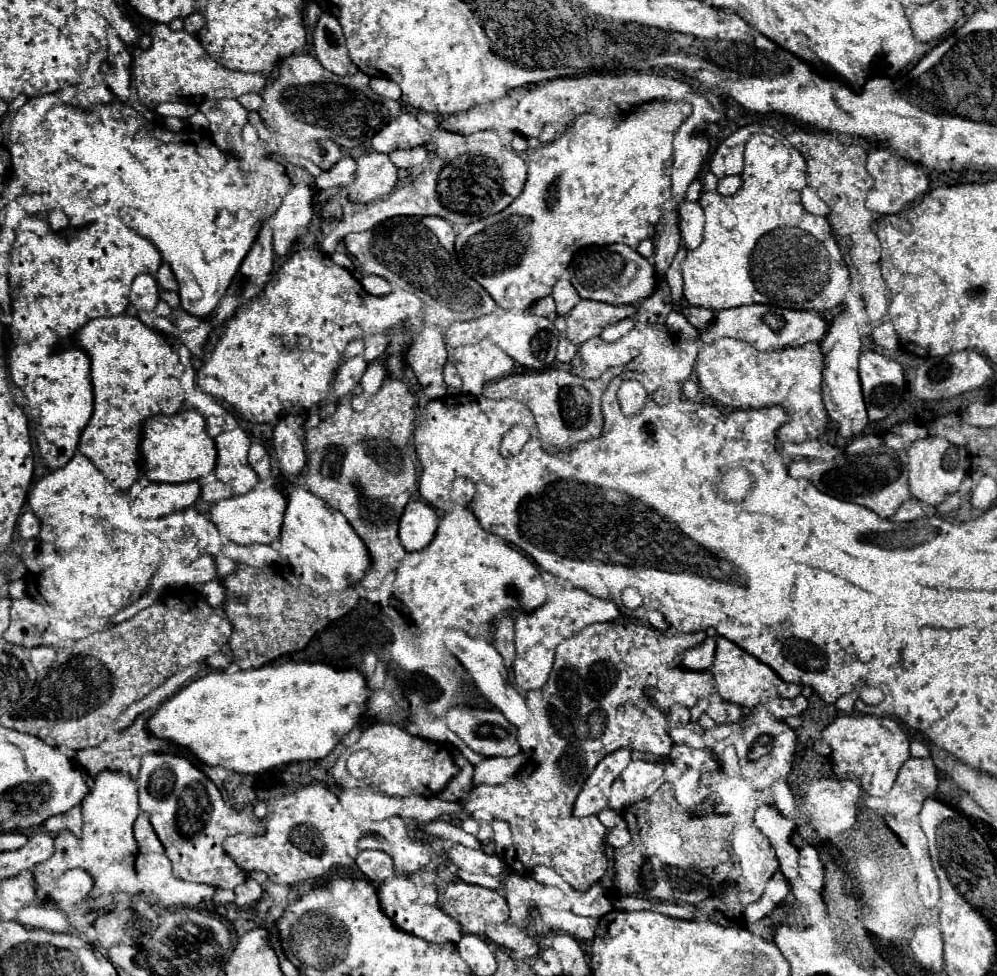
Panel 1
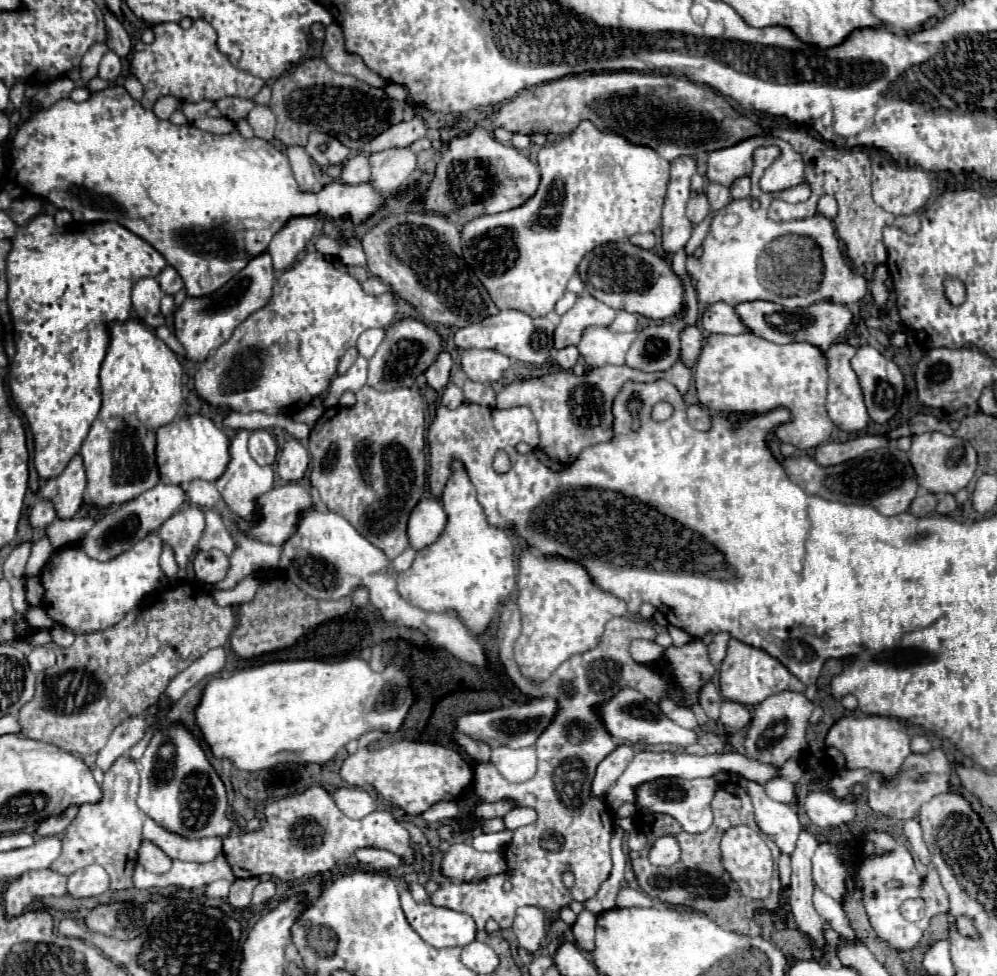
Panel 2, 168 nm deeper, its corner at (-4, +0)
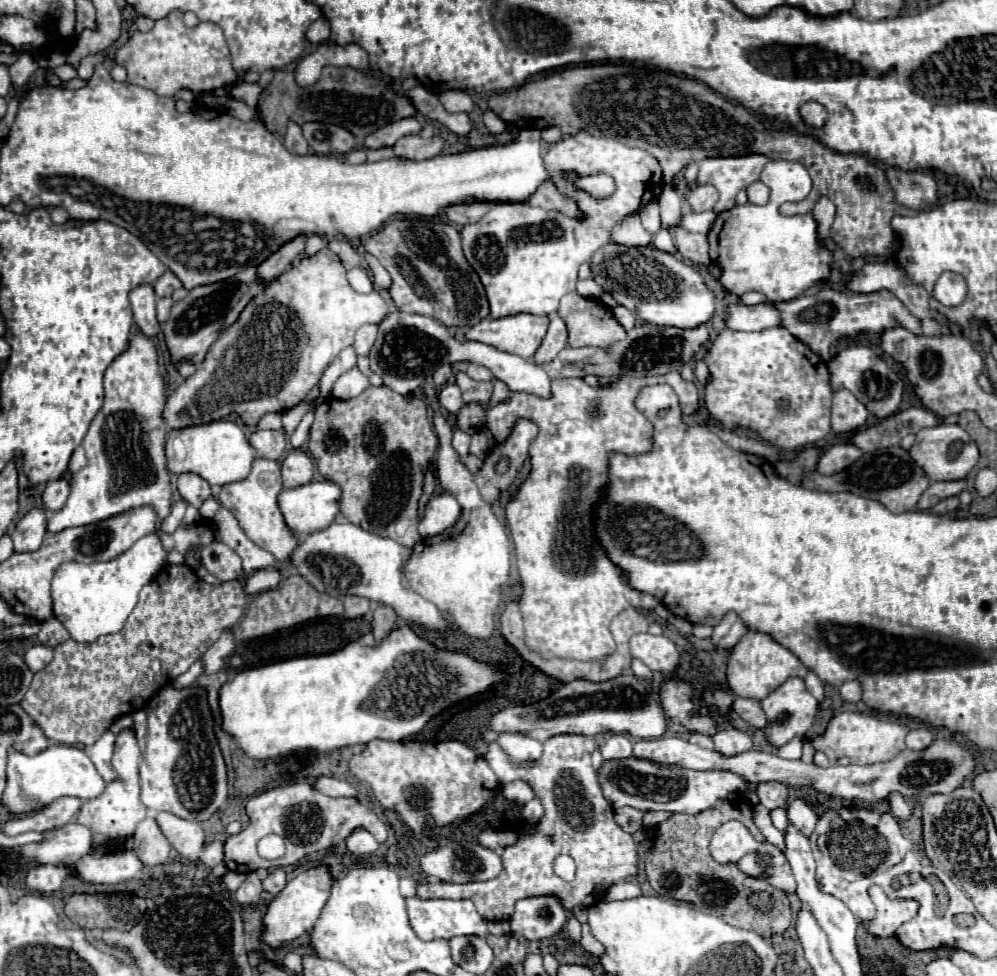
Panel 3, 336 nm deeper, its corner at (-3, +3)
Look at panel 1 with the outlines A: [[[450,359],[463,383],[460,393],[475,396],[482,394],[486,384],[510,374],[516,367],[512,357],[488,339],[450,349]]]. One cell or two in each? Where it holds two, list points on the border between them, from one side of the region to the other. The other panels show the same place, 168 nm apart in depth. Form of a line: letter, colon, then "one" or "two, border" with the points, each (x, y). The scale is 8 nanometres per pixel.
A: one

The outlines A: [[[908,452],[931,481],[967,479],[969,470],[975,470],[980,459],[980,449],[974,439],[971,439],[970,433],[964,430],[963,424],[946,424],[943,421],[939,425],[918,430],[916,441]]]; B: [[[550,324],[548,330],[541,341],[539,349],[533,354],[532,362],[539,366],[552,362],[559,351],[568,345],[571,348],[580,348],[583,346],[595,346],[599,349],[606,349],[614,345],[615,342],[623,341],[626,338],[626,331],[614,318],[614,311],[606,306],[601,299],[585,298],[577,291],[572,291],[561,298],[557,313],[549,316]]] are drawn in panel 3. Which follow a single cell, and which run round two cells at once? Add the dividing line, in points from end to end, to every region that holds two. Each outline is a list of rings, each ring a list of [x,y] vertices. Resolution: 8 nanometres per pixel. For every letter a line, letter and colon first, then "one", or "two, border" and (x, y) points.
A: one
B: two, border (557, 312), (566, 328), (567, 345)

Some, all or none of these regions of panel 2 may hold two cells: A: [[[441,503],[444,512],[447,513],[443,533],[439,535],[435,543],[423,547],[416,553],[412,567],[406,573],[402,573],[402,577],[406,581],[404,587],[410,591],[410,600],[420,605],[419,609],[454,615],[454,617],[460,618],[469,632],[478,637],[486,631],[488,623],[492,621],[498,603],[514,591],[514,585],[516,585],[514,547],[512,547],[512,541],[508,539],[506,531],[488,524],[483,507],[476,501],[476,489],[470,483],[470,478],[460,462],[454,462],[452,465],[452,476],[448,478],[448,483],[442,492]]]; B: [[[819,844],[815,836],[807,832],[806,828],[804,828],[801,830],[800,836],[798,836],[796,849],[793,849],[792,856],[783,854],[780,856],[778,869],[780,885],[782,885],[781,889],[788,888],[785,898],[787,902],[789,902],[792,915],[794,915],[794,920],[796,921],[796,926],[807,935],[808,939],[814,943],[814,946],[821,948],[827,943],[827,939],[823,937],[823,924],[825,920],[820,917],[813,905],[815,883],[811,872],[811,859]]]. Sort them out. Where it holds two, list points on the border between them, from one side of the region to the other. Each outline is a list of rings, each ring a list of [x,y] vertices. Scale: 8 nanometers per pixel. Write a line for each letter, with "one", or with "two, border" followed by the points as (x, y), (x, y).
A: one
B: two, border (791, 856), (790, 872), (788, 887)

